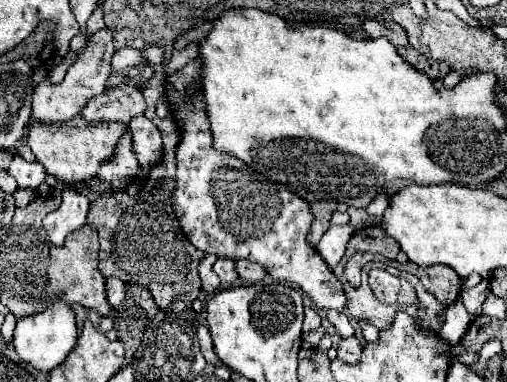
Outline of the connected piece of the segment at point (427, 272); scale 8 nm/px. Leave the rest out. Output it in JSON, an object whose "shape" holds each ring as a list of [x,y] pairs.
{"shape":[[[393,260],[387,263],[399,270],[414,273],[420,279],[420,283],[426,287],[426,291],[432,293],[438,299],[438,303],[442,303],[444,307],[452,305],[460,295],[462,281],[460,281],[460,277],[458,277],[458,273],[454,269],[448,269],[448,265],[418,267],[418,265],[412,265],[410,261],[406,265],[401,265]]]}

